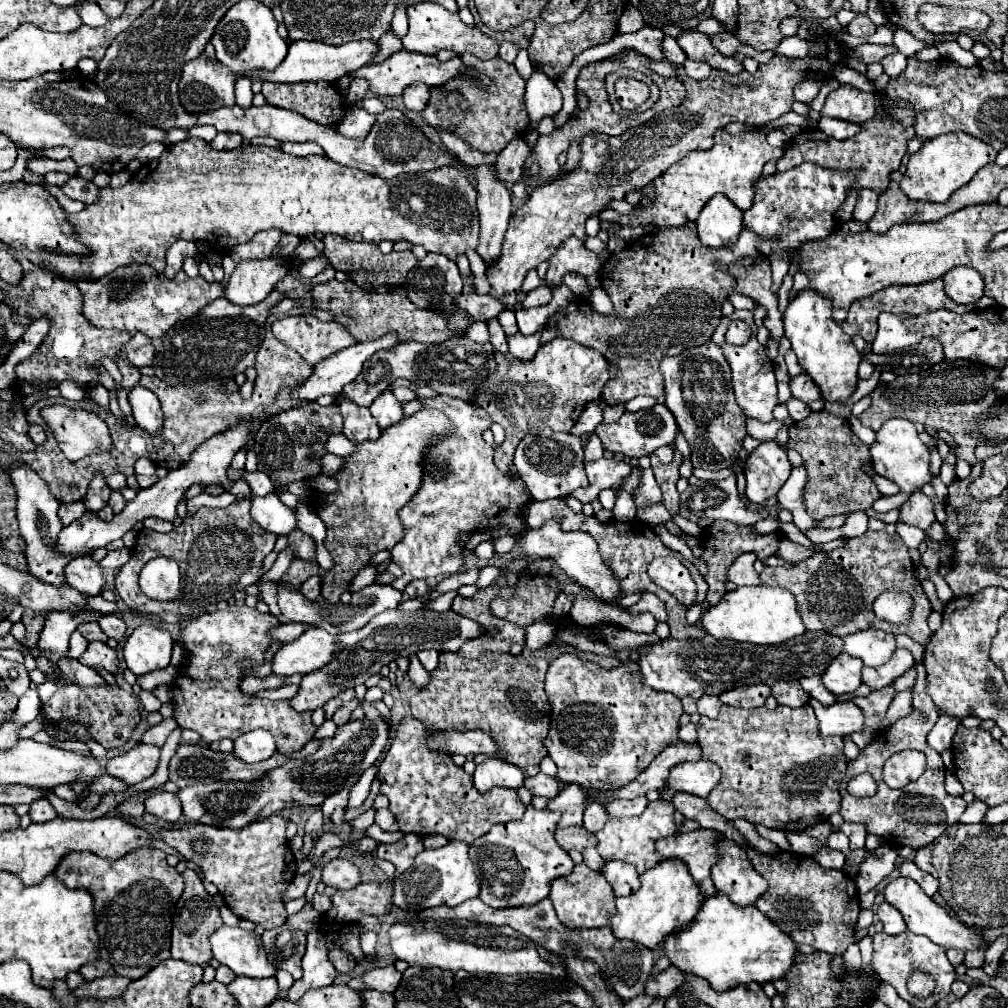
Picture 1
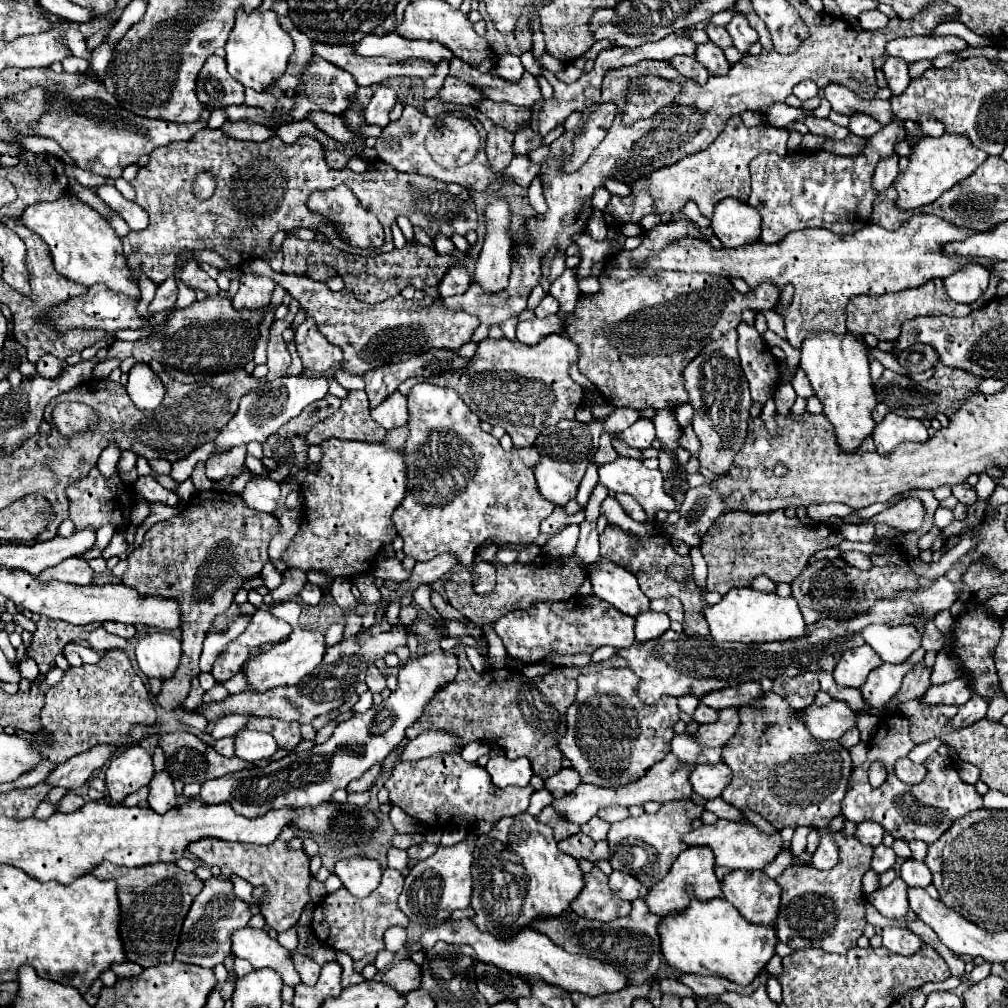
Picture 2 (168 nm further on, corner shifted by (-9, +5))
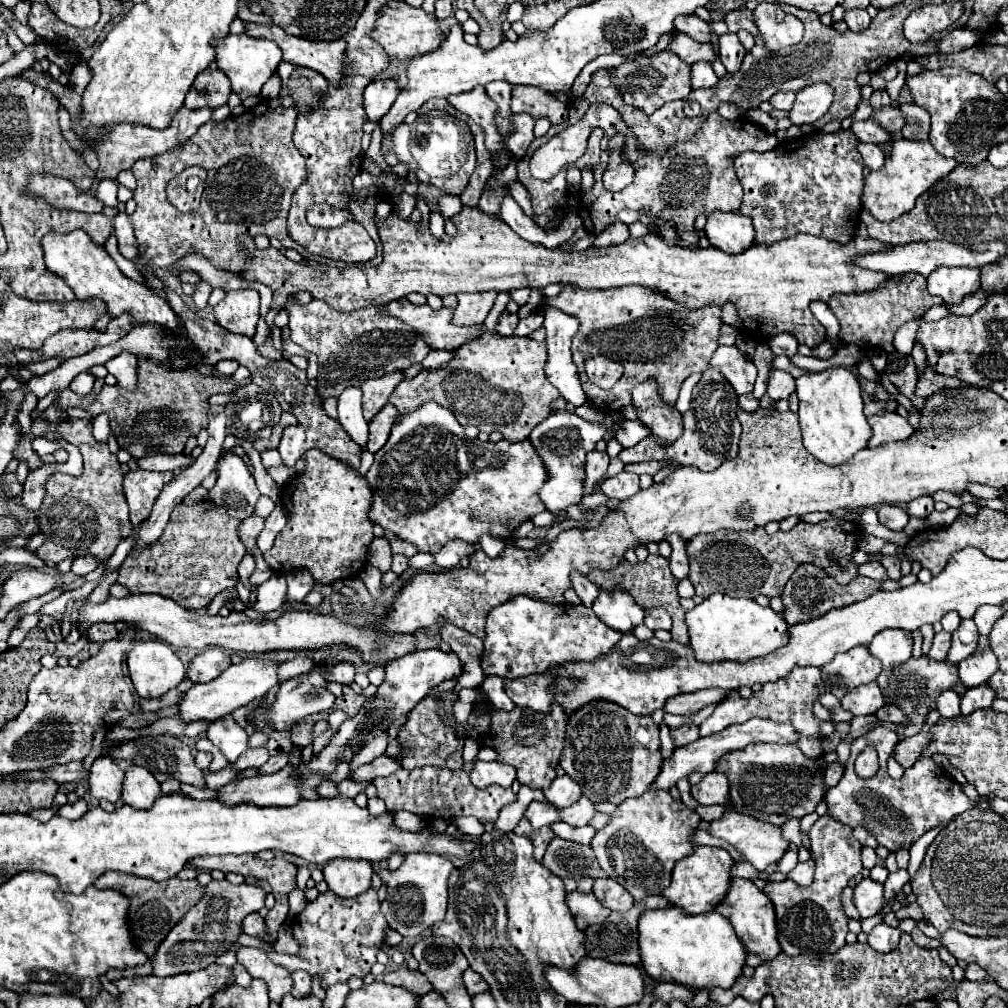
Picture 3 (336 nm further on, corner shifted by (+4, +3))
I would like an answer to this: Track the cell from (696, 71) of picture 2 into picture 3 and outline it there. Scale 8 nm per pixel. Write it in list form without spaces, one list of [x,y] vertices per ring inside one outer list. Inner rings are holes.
[[[667,49],[659,51],[653,57],[637,57],[635,61],[627,61],[617,67],[615,75],[617,75],[617,87],[619,87],[625,103],[639,107],[645,113],[653,113],[667,101],[683,99],[691,91],[691,81],[689,81],[691,65],[679,61],[679,57],[675,57],[675,53],[667,53]]]

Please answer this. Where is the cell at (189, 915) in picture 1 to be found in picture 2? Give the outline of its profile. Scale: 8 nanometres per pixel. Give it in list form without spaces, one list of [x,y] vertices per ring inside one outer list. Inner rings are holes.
[[[224,875],[210,877],[204,883],[204,889],[196,895],[188,911],[174,959],[180,963],[192,963],[198,967],[216,967],[224,963],[224,959],[230,955],[230,949],[232,949],[232,933],[246,927],[250,917],[252,917],[250,903],[234,895],[234,885],[230,877],[224,877]]]

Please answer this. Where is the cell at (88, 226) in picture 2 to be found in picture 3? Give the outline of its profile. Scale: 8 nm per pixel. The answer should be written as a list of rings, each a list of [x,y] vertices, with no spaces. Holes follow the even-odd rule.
[[[75,229],[71,233],[57,233],[51,231],[41,239],[41,247],[45,253],[45,265],[51,273],[65,279],[65,283],[75,291],[77,299],[89,299],[99,297],[107,303],[109,315],[117,317],[121,313],[133,315],[135,323],[159,323],[167,325],[167,329],[175,329],[175,313],[169,307],[169,303],[161,297],[157,297],[153,291],[149,291],[145,285],[131,281],[125,277],[111,255],[105,251],[103,245],[95,243],[83,229]]]

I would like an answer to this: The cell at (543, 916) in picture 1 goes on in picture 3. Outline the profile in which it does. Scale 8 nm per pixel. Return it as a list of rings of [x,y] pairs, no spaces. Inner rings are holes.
[[[649,895],[641,901],[635,901],[635,905],[629,911],[613,911],[601,925],[589,925],[585,933],[585,949],[587,957],[599,957],[611,963],[621,963],[621,965],[641,965],[641,955],[639,955],[639,931],[637,931],[637,921],[639,915],[647,909],[657,909],[661,901],[661,895]]]

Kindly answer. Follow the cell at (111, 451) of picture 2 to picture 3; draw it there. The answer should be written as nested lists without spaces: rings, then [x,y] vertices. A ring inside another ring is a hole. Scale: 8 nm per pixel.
[[[99,415],[93,419],[93,437],[101,443],[107,443],[109,439],[109,419],[107,415]]]

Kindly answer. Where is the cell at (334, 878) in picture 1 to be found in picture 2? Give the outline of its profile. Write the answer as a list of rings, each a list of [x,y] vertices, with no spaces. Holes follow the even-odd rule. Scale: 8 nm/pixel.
[[[350,857],[340,859],[336,863],[334,871],[342,885],[354,895],[354,897],[366,897],[370,895],[382,879],[382,867],[376,859],[364,859],[364,857]]]

